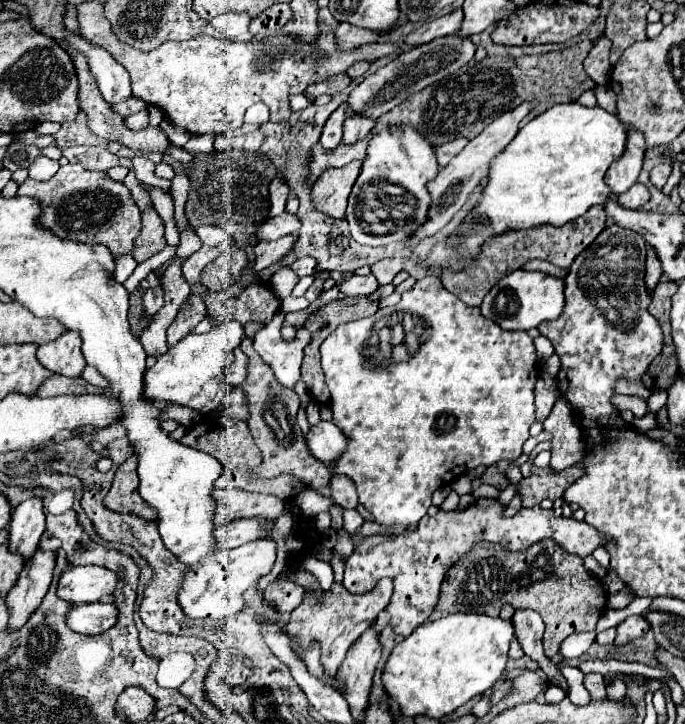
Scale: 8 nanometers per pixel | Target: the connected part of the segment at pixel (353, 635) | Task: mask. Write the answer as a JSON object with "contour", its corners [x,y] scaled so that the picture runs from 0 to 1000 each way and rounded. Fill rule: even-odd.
{"contour":[[[556,800],[545,816],[533,822],[512,822],[501,808],[486,805],[483,819],[472,819],[472,827],[463,827],[460,819],[445,819],[445,830],[422,849],[416,872],[434,885],[434,907],[439,910],[451,888],[466,888],[469,894],[469,919],[477,938],[492,932],[495,919],[501,916],[509,894],[547,860],[550,849],[568,836],[574,819],[574,802]]]}

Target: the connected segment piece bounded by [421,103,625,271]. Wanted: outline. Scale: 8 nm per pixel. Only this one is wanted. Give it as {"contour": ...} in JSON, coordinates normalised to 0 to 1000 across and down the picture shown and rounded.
{"contour":[[[845,142],[810,145],[772,167],[752,192],[726,214],[714,228],[714,253],[702,261],[702,275],[691,286],[688,297],[673,308],[673,314],[655,325],[653,330],[635,336],[620,360],[615,360],[618,372],[658,372],[673,374],[679,369],[679,358],[696,358],[702,349],[702,338],[731,322],[775,316],[787,311],[819,314],[842,300],[854,297],[860,286],[880,283],[892,269],[891,260],[882,250],[883,236],[895,222],[907,217],[912,209],[912,173],[901,159],[880,153],[877,148],[851,148]]]}

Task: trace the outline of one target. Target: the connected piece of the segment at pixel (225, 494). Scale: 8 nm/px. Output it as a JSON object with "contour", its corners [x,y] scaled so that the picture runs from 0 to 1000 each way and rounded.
{"contour":[[[320,675],[314,678],[311,689],[317,695],[314,728],[366,714],[404,717],[416,709],[416,692],[404,692],[404,686],[358,681],[349,675]]]}

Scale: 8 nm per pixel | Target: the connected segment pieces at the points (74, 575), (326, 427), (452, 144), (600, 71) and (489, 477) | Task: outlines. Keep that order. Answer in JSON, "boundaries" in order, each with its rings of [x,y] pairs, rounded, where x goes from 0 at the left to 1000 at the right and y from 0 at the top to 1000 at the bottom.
{"boundaries":[[[[124,780],[124,783],[101,783],[89,791],[83,808],[83,825],[104,833],[121,836],[145,830],[165,819],[171,805],[171,794],[153,783]]],[[[466,581],[445,598],[445,615],[463,637],[480,642],[486,640],[486,631],[504,620],[504,601],[498,601],[498,593],[483,587],[483,581]]],[[[667,189],[667,192],[661,192],[661,195],[655,195],[655,198],[650,198],[650,200],[641,200],[638,206],[635,206],[635,211],[638,211],[638,225],[647,231],[647,228],[653,228],[655,222],[658,222],[658,217],[661,214],[667,214],[679,200],[685,198],[685,192],[676,192],[676,189]]],[[[877,51],[866,68],[860,70],[854,81],[854,101],[866,106],[869,117],[883,117],[889,115],[889,101],[892,101],[892,87],[889,87],[889,68],[892,57],[886,51]]],[[[726,642],[711,645],[711,651],[708,651],[708,656],[702,659],[702,664],[705,664],[705,667],[711,667],[711,670],[726,673],[728,678],[734,678],[737,673],[743,673],[743,662],[740,662],[728,648],[726,648]]]]}

